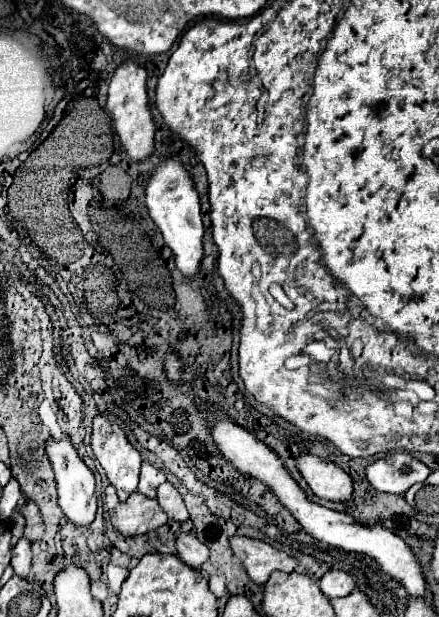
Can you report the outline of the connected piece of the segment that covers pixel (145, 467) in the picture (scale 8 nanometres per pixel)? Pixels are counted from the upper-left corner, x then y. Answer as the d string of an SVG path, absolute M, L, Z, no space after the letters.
M142 462L142 470L140 470L140 484L138 484L138 492L148 496L148 498L156 498L156 488L166 482L166 476L160 468L152 466L150 462Z

